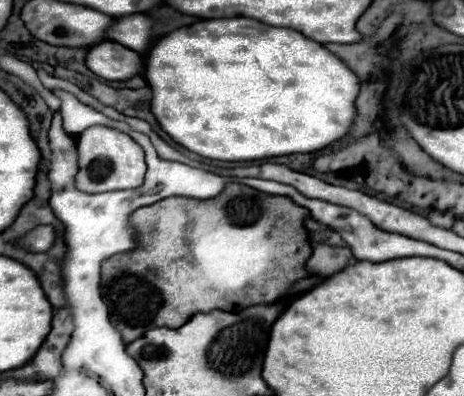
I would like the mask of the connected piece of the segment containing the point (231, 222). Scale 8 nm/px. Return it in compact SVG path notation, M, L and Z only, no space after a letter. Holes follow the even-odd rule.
M237 182L225 184L223 192L209 200L166 198L153 206L135 210L129 216L129 226L137 230L137 246L129 252L111 256L101 264L101 296L109 308L111 324L121 332L123 342L129 344L141 338L149 328L177 328L195 312L273 304L285 296L297 280L307 276L305 262L311 256L309 236L303 226L307 214L305 208L285 196L269 196ZM167 270L172 270L168 277L165 276Z

